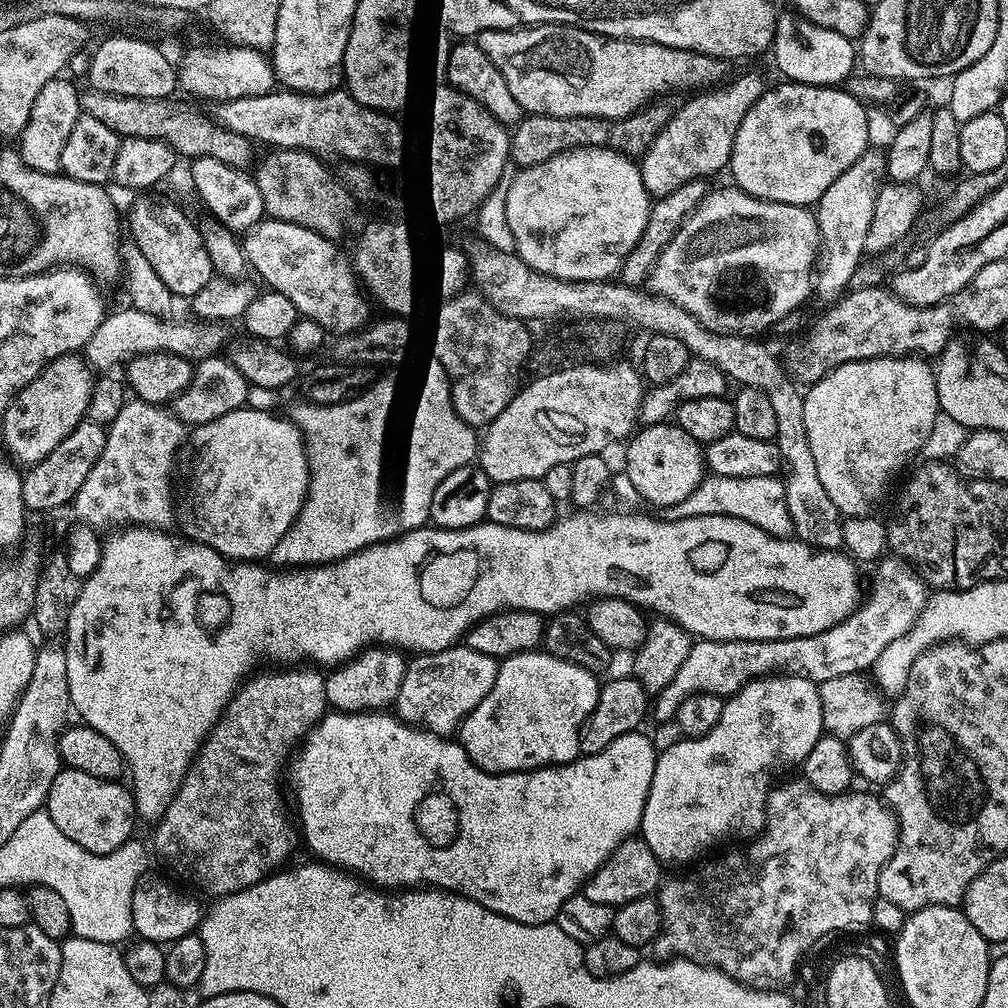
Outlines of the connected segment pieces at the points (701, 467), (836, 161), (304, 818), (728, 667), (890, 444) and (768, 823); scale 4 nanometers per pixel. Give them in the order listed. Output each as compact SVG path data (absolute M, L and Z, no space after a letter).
M665 422L662 424L652 424L643 427L642 432L637 431L635 435L627 441L628 453L625 454L624 460L628 463L626 473L634 484L639 499L641 501L649 500L652 504L657 504L660 510L674 506L689 498L694 494L696 488L706 477L706 452L705 449L686 430L682 430L675 422Z
M780 82L777 88L769 87L756 99L756 105L742 118L742 126L736 131L730 161L735 187L759 200L816 206L830 184L870 148L868 112L865 105L840 86Z
M329 711L322 717L319 724L313 727L303 741L302 747L299 749L298 757L300 761L296 764L296 800L300 803L300 820L298 816L298 824L302 829L302 840L308 843L308 848L313 852L317 861L331 864L345 872L353 873L365 881L373 882L375 885L392 888L395 886L435 886L443 888L445 892L456 892L460 896L470 898L474 902L478 902L482 906L486 906L486 910L494 910L494 914L510 918L514 922L522 922L523 924L550 924L555 921L558 910L562 910L562 902L566 902L566 898L577 895L583 889L584 884L592 877L606 862L606 858L610 858L610 854L614 854L614 850L624 840L635 837L640 831L640 823L642 822L642 814L646 806L646 798L650 790L650 782L654 778L654 766L656 765L656 757L658 748L652 745L652 740L648 736L643 736L643 731L637 730L622 734L622 738L614 738L614 742L610 742L608 748L602 749L600 752L595 752L592 756L581 755L579 758L572 760L569 764L557 764L555 766L545 766L543 768L534 768L531 772L483 772L479 766L472 761L466 754L466 750L455 739L445 738L436 735L434 732L425 732L419 726L413 726L401 722L395 715L389 716L383 711L379 712L337 712Z
M896 558L881 559L878 567L872 593L869 596L867 593L866 599L854 614L850 614L850 618L838 622L838 626L830 630L822 630L822 634L785 640L697 639L690 654L686 654L686 662L682 662L678 674L674 674L670 686L655 693L651 715L671 721L687 696L705 692L727 698L742 690L751 680L783 674L823 682L871 669L883 648L911 628L926 599L926 585L911 567Z
M919 355L911 356L879 356L873 360L859 360L838 366L832 372L825 374L816 384L811 385L804 392L804 413L806 414L806 434L810 438L810 454L814 454L814 462L818 462L818 479L822 481L822 486L826 494L838 506L841 517L866 516L873 511L876 499L884 492L884 487L891 480L892 474L899 470L907 462L908 456L912 456L921 451L924 443L930 436L933 429L934 418L940 413L940 403L938 402L938 390L936 389L936 374L933 365L927 359Z
M796 778L789 782L785 788L773 787L768 793L766 805L764 831L755 837L747 845L745 852L728 852L717 860L705 859L705 864L697 863L697 868L689 867L685 876L672 876L663 881L658 889L658 899L661 910L660 933L652 941L651 951L656 951L657 961L668 962L673 958L677 960L689 960L695 964L704 964L708 968L717 968L725 972L731 980L744 984L747 988L759 988L761 992L774 992L787 989L792 975L796 972L796 963L803 958L804 952L808 952L827 932L836 932L839 928L860 928L871 925L872 907L878 899L878 878L880 871L886 866L886 862L894 854L898 839L898 825L891 808L879 795L872 792L843 792L841 796L827 796L814 786L810 786L803 778Z

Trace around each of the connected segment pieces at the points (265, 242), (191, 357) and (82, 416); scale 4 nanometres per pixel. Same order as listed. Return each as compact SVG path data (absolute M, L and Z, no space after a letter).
M261 218L242 236L247 267L253 268L271 291L290 301L299 317L318 324L326 332L348 334L365 323L366 304L354 284L353 273L338 262L331 244L316 231L271 218Z
M125 306L121 312L109 311L82 349L87 363L96 370L112 370L115 364L123 365L133 356L141 356L146 352L169 352L181 356L183 360L197 362L211 357L217 351L215 348L220 340L220 332L216 328L219 327L192 318L180 320L177 324L172 320L160 321L157 318L151 312L131 306Z
M69 354L51 360L9 402L2 417L4 444L13 452L11 455L24 466L34 465L46 458L46 454L50 454L50 450L54 450L54 446L66 439L88 416L93 383L93 369L79 355Z

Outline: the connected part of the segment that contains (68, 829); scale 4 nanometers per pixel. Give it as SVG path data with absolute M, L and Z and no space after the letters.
M61 767L48 791L46 810L54 818L54 826L70 842L78 842L78 846L96 856L104 856L125 847L131 841L128 839L132 836L132 827L138 824L136 800L122 785L114 780L94 778L94 774L82 774L82 770Z

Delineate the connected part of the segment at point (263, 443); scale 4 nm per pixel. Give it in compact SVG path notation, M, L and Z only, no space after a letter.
M251 406L234 409L199 425L191 433L190 442L196 447L196 465L192 468L192 481L188 493L178 504L179 531L187 539L218 550L230 560L260 562L271 557L282 534L300 510L306 491L306 464L298 447L298 432L291 423L278 420L268 412L259 412Z

